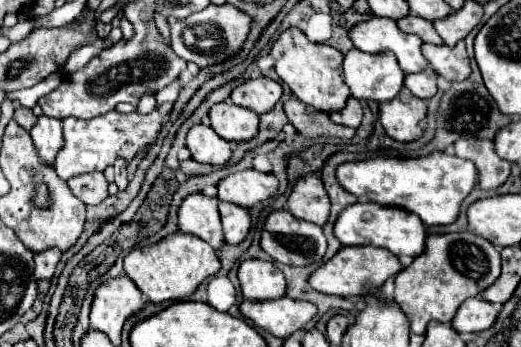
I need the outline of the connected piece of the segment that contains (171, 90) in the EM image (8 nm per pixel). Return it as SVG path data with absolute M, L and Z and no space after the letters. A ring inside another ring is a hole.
M176 79L176 81L172 81L164 91L158 91L156 93L156 101L158 101L158 107L160 109L168 109L168 105L174 105L174 101L178 99L178 93L180 93L180 89L182 89L182 85L180 85L180 79Z

